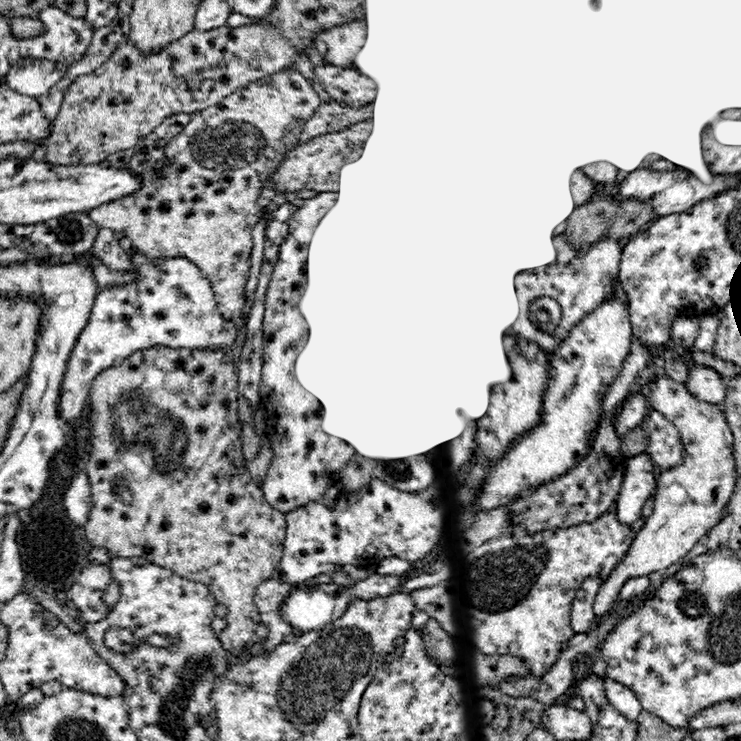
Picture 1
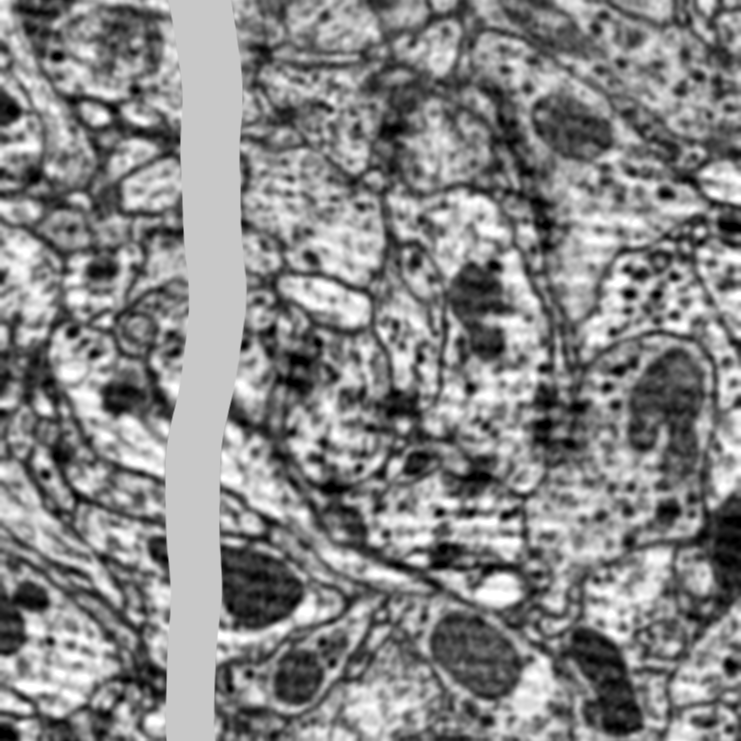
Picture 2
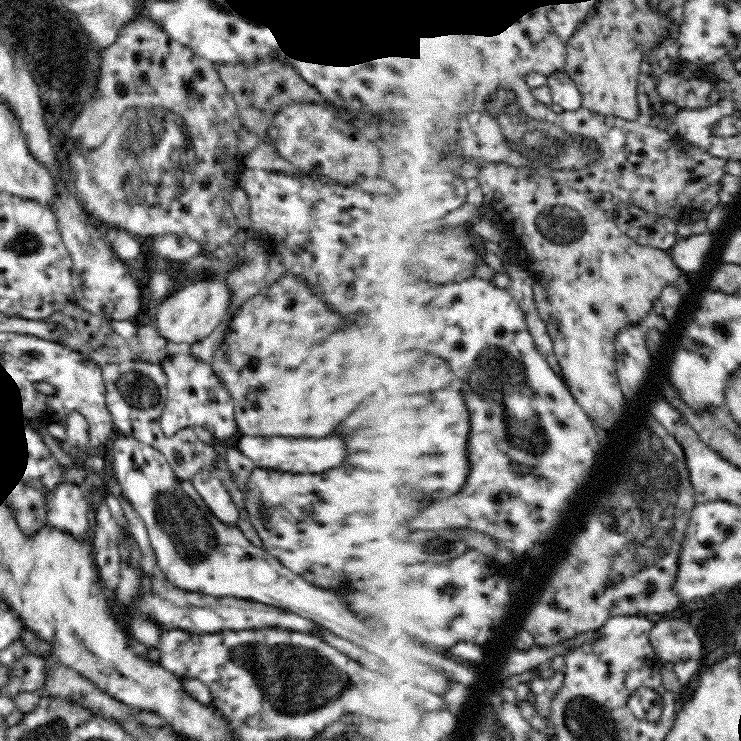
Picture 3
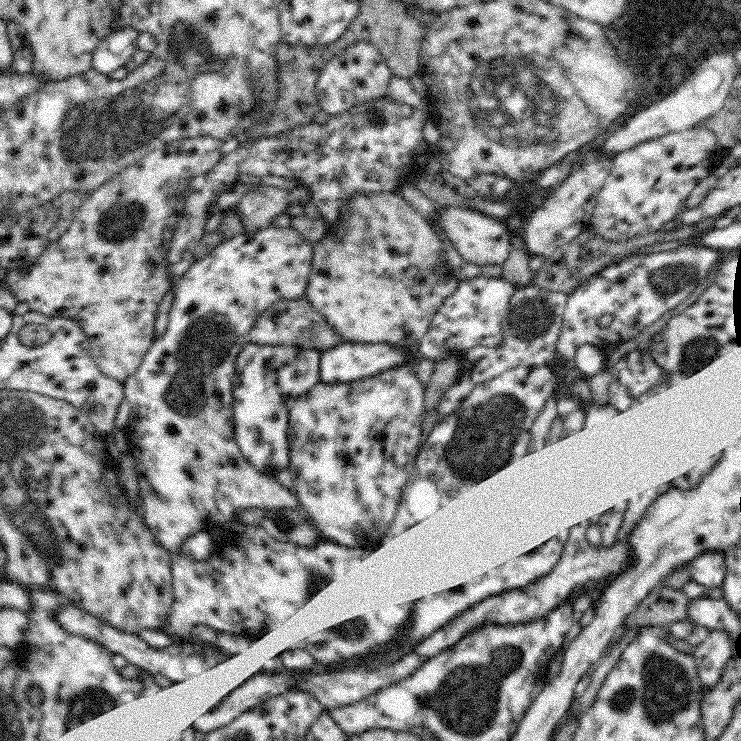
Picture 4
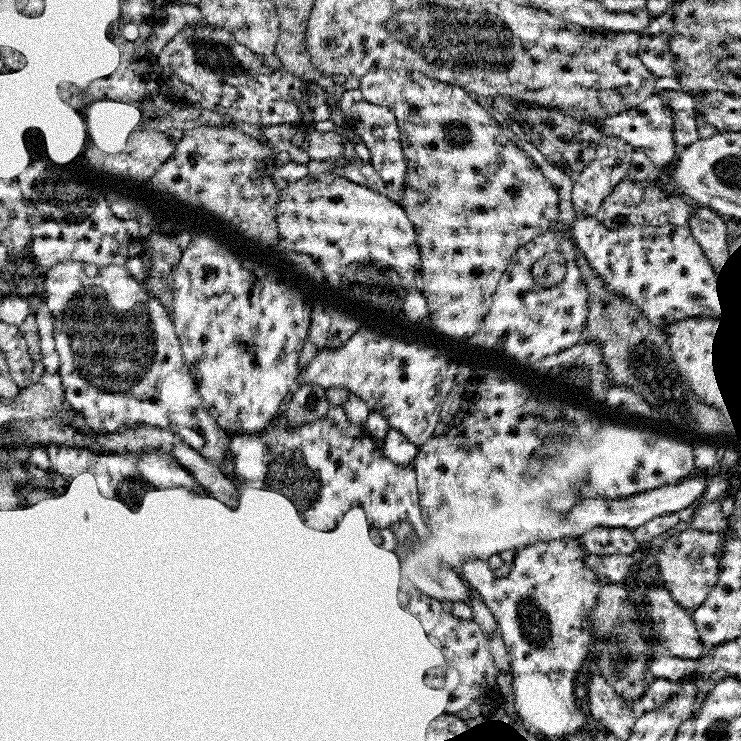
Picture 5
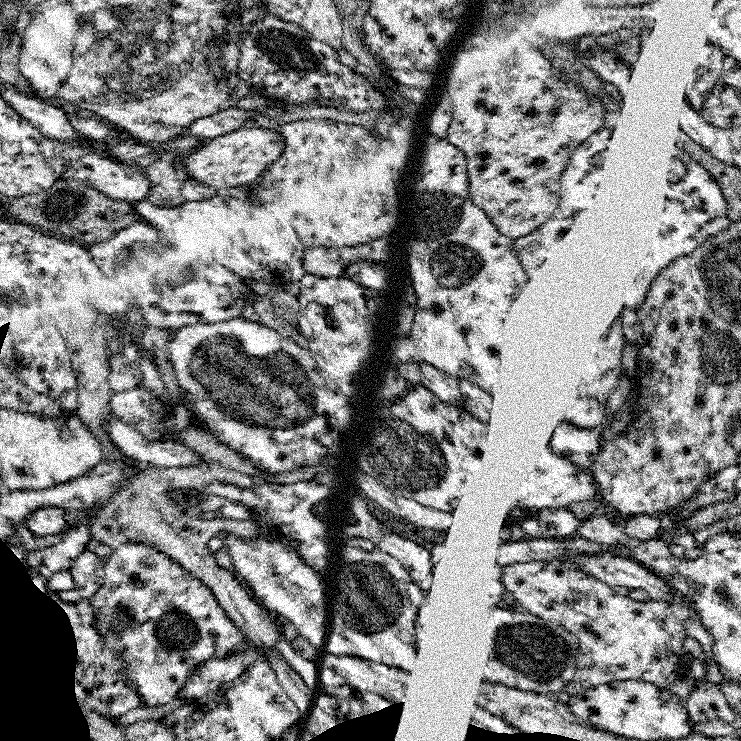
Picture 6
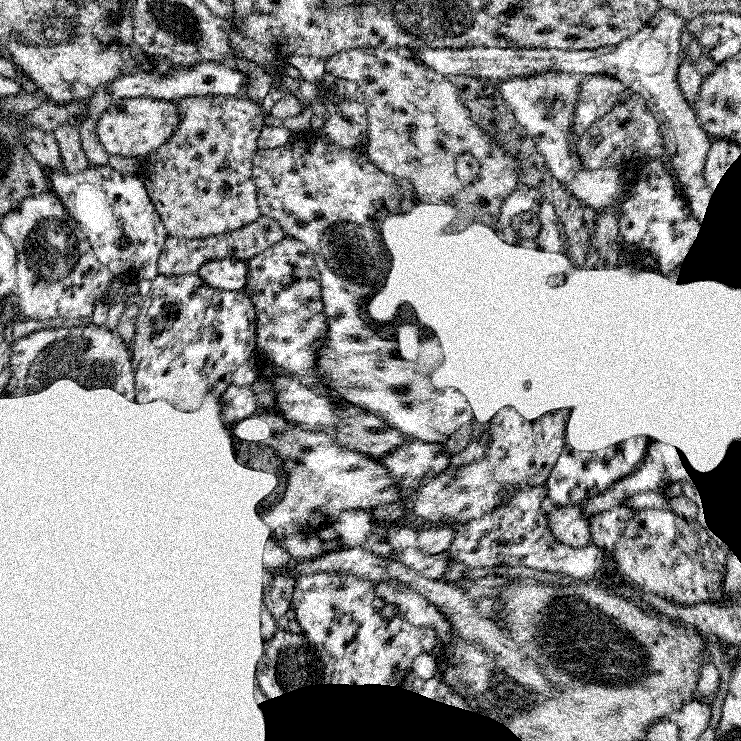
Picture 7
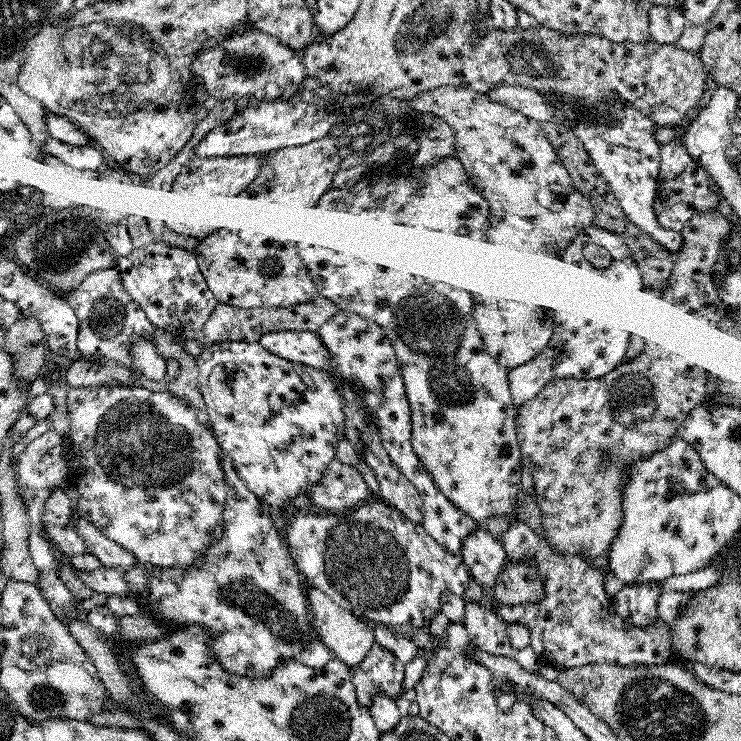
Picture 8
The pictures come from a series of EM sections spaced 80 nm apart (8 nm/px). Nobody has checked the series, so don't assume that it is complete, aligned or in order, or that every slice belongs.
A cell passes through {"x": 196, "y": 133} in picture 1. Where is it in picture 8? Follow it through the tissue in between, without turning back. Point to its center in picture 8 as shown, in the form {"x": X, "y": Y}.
{"x": 507, "y": 153}

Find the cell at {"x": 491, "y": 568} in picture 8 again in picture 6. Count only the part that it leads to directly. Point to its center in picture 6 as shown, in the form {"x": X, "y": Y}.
{"x": 579, "y": 445}

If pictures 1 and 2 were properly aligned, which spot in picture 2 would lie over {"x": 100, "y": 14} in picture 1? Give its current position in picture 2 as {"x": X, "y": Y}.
{"x": 714, "y": 6}

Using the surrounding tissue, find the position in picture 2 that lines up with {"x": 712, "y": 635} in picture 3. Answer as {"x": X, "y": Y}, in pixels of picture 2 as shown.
{"x": 730, "y": 568}

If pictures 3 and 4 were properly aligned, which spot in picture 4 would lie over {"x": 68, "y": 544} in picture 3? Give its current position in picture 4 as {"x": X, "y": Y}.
{"x": 650, "y": 506}

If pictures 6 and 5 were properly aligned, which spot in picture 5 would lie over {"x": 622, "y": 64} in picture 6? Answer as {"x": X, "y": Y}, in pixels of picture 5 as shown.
{"x": 573, "y": 163}

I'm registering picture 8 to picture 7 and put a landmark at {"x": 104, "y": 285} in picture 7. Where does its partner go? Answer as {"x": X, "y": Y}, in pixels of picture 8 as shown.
{"x": 155, "y": 347}

